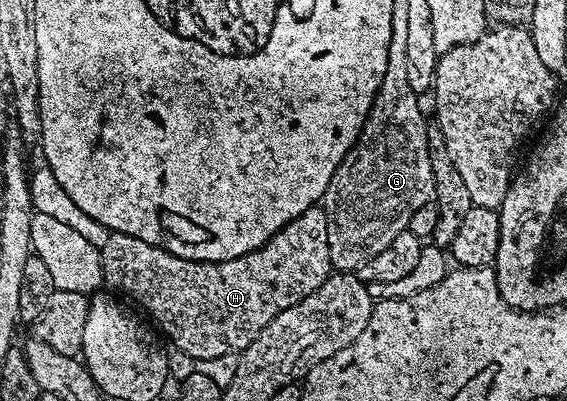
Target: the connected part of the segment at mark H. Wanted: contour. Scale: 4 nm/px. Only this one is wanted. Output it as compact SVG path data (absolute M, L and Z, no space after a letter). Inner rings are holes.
M315 207L304 211L256 251L236 259L186 263L186 259L174 259L174 255L153 245L144 261L150 263L146 267L150 275L144 275L148 283L144 289L132 290L129 296L140 295L137 304L154 316L153 324L166 332L175 350L199 360L239 354L280 311L308 299L330 277L326 210Z

